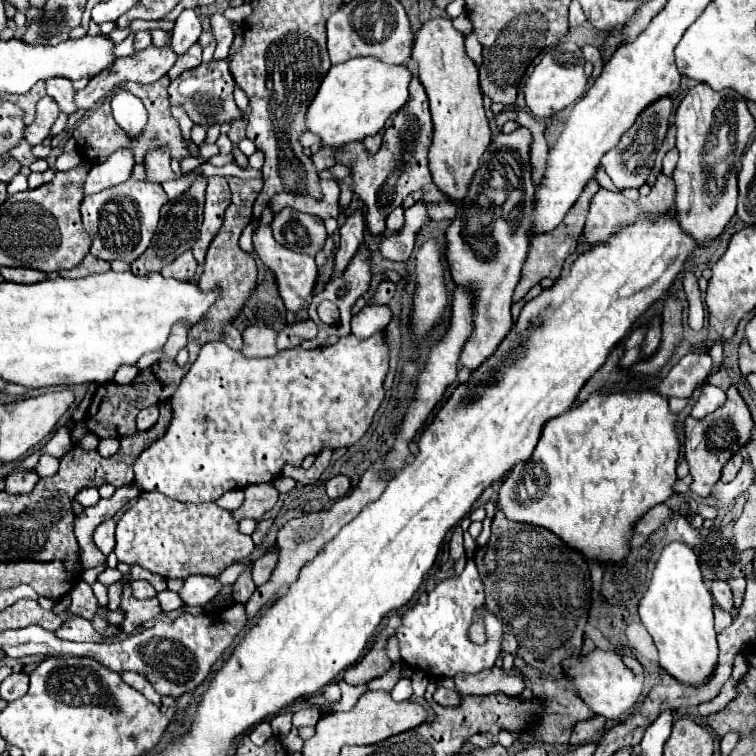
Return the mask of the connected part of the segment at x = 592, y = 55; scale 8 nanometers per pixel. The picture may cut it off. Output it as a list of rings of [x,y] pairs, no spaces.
[[[586,45],[582,47],[581,50],[585,60],[593,63],[594,69],[591,75],[591,79],[595,81],[596,78],[600,76],[604,65],[601,58],[601,53],[599,49],[593,45]]]

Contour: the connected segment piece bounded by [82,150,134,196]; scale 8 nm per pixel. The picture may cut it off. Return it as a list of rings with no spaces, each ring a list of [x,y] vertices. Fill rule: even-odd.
[[[118,150],[114,152],[104,164],[92,166],[92,170],[86,176],[86,182],[82,186],[84,196],[92,196],[96,192],[102,192],[106,188],[112,188],[124,180],[130,178],[134,166],[134,158],[130,150]]]

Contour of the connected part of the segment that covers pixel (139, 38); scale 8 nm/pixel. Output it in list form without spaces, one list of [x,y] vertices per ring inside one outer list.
[[[140,30],[136,32],[136,40],[134,40],[134,48],[136,50],[144,50],[152,44],[152,30]]]

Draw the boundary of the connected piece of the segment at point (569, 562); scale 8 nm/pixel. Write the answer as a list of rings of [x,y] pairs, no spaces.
[[[496,510],[486,554],[484,548],[478,548],[474,562],[484,582],[486,610],[494,612],[498,620],[504,622],[502,654],[510,652],[516,656],[514,664],[522,668],[526,686],[532,688],[534,696],[542,696],[542,700],[550,704],[546,716],[542,716],[542,724],[534,730],[536,742],[566,744],[574,724],[594,716],[584,700],[580,700],[574,680],[564,676],[562,670],[566,658],[580,656],[584,640],[592,584],[586,556],[570,548],[554,532],[512,522],[504,512]]]

